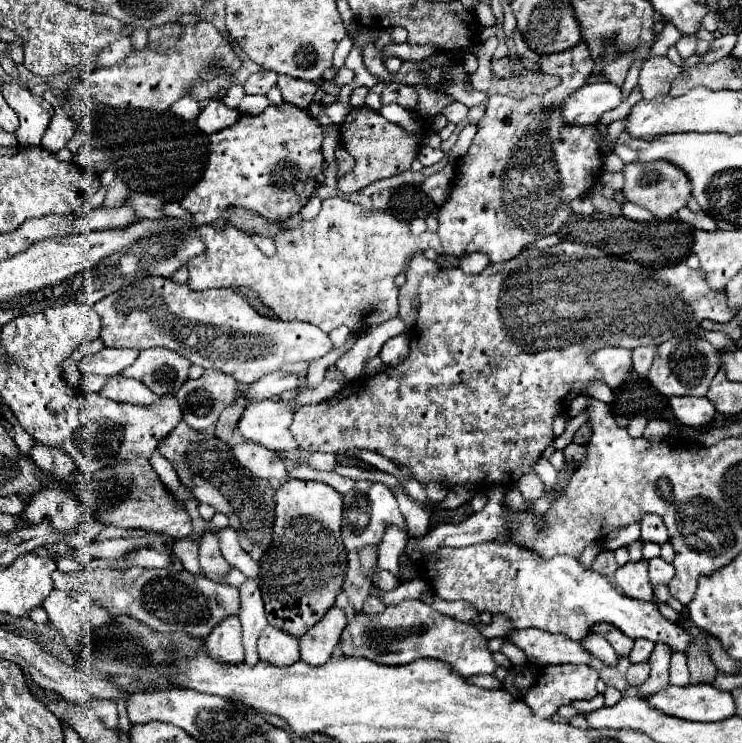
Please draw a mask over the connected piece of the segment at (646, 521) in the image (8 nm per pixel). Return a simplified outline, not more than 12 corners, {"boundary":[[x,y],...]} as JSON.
{"boundary":[[660,516],[642,518],[642,540],[668,542],[668,532]]}

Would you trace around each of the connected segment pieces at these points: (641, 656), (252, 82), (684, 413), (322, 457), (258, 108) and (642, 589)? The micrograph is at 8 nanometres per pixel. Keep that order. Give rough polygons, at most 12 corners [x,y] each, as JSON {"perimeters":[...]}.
{"perimeters":[[[636,640],[630,662],[648,660],[654,642]],[[256,72],[244,82],[246,94],[266,94],[278,74]],[[670,398],[674,418],[684,426],[704,426],[716,408],[708,398]],[[312,452],[308,464],[316,470],[332,470],[336,456]],[[244,96],[240,112],[260,114],[270,104],[268,96]],[[646,560],[628,562],[614,584],[630,598],[654,600]]]}

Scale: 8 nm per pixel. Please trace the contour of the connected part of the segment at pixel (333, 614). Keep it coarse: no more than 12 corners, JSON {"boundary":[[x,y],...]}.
{"boundary":[[332,606],[300,638],[300,660],[324,664],[346,628]]}

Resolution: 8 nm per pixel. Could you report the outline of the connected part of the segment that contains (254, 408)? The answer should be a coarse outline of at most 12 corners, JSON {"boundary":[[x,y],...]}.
{"boundary":[[248,404],[238,422],[244,438],[268,450],[296,450],[288,404]]}

